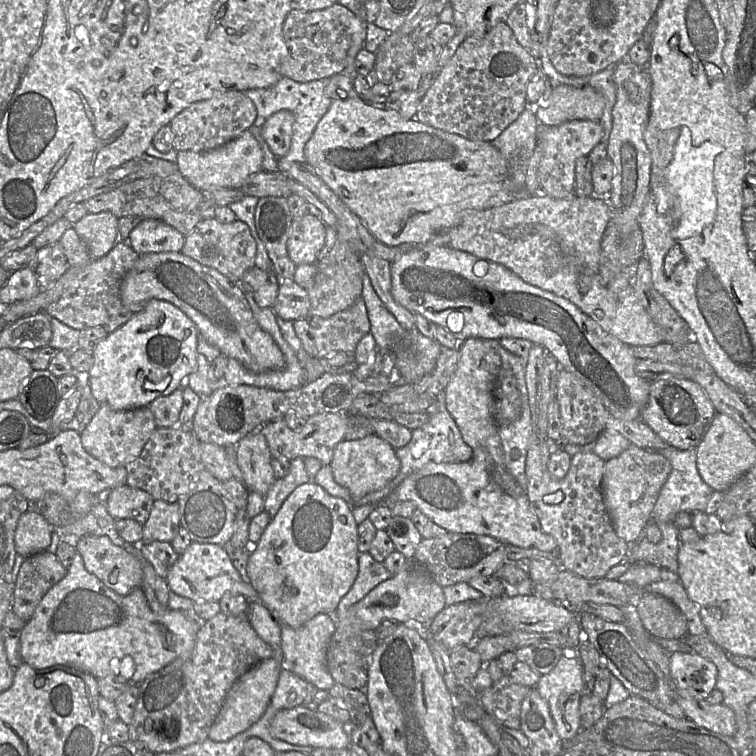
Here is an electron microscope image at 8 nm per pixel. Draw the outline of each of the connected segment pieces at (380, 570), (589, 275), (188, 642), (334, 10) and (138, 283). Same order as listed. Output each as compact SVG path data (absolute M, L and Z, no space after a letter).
M370 553L358 556L358 574L350 590L339 602L336 613L345 614L348 608L361 601L373 588L393 575L383 563L377 562Z
M535 194L498 207L472 210L447 233L450 237L449 246L453 249L467 252L480 260L501 264L526 283L567 299L598 323L604 331L624 343L633 347L665 342L663 330L652 321L634 293L632 274L630 284L619 292L613 292L603 284L599 268L601 240L610 219L610 207L604 197L572 195L555 199L545 194Z
M76 551L66 576L55 584L37 605L32 617L19 635L23 662L35 669L66 666L87 672L97 679L112 680L125 685L139 685L150 674L179 657L189 657L194 650L202 621L194 612L166 609L153 611L142 587L120 595L87 571L82 556Z
M338 2L322 10L293 8L282 29L287 54L280 64L281 75L298 82L309 82L341 73L346 66L355 19L356 14Z
M160 252L140 254L124 276L120 286L122 305L133 314L144 309L151 299L170 302L182 310L196 325L198 332L210 344L217 347L221 354L238 360L245 368L259 373L282 369L286 359L269 333L264 331L255 320L245 299L239 281L232 281L218 270L204 266L181 252Z

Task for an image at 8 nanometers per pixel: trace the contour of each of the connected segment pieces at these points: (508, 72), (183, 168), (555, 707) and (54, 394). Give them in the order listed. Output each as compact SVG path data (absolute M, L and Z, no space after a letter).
M499 22L484 37L471 36L463 40L422 98L415 118L423 124L470 140L492 142L527 107L526 87L536 69L536 60L518 43L507 23Z
M249 130L225 145L208 151L178 151L178 172L201 192L219 188L240 189L245 180L262 170L263 153Z
M575 651L565 652L551 672L541 675L535 686L549 706L555 728L563 741L571 741L582 730L579 703L582 698L582 676L584 669Z
M33 370L22 382L17 398L32 417L53 417L61 399L58 378L48 370Z

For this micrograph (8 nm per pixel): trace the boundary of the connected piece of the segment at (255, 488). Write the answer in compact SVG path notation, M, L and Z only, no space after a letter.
M260 429L244 436L235 451L243 484L249 492L265 496L276 478L271 467L272 455Z

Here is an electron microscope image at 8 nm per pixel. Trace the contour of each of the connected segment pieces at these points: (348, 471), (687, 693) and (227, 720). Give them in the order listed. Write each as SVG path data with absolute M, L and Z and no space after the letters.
M375 434L356 440L344 440L334 448L330 463L334 480L346 488L354 501L385 487L399 473L401 462L395 449Z
M670 653L669 667L676 688L685 697L705 700L716 687L716 666L697 653Z
M271 657L261 660L241 676L229 690L208 737L215 742L227 742L258 722L267 710L282 669L282 664Z

